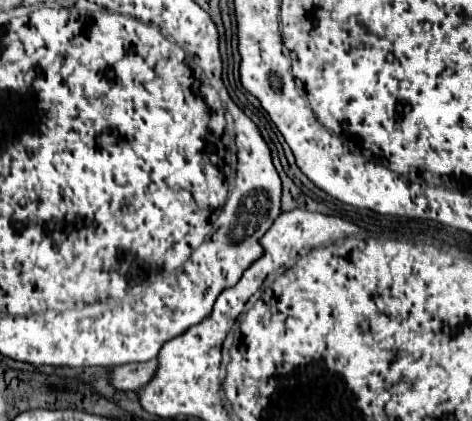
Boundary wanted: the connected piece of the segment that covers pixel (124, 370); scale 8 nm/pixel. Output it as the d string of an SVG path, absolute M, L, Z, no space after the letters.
M153 359L151 363L131 363L123 367L113 367L109 371L109 383L117 391L139 391L143 385L151 381L155 367L157 359Z

